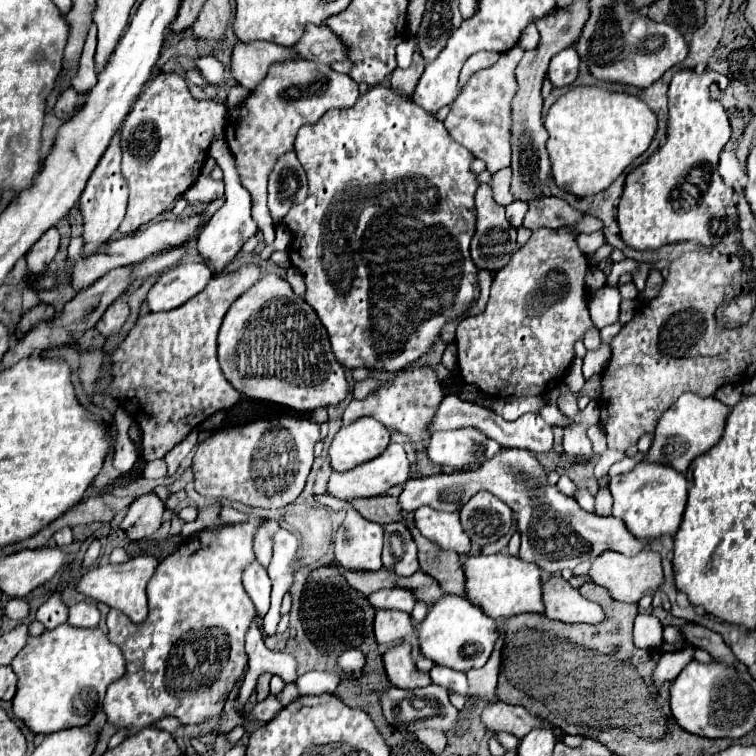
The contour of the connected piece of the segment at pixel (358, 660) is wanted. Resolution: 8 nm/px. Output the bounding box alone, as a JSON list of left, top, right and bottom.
[338,651,364,673]

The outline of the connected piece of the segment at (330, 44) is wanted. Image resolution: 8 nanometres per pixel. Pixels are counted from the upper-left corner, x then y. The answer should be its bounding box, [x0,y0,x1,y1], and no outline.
[294,25,348,63]

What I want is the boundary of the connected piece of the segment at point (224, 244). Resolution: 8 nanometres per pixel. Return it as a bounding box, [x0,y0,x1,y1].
[196,139,258,275]

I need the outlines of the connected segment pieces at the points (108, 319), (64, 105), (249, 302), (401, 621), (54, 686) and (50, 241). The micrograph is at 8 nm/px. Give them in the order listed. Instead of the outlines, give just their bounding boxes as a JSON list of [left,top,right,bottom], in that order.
[[96,295,128,337],[54,87,78,119],[218,275,350,411],[374,611,414,645],[12,623,126,735],[26,227,58,275]]

